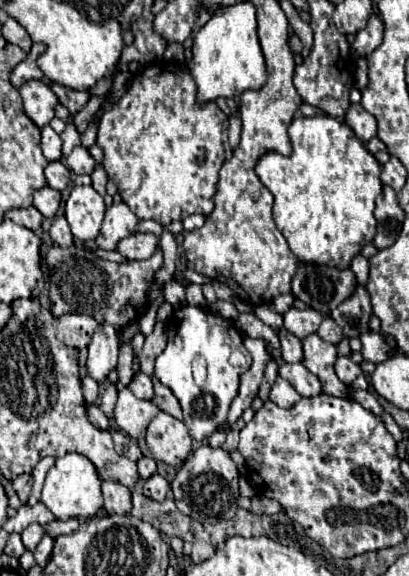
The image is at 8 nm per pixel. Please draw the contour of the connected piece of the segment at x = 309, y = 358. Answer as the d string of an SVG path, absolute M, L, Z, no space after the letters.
M311 333L303 339L303 365L319 377L323 391L335 397L345 397L347 385L339 381L339 377L333 371L337 359L337 347L323 341L319 335Z

